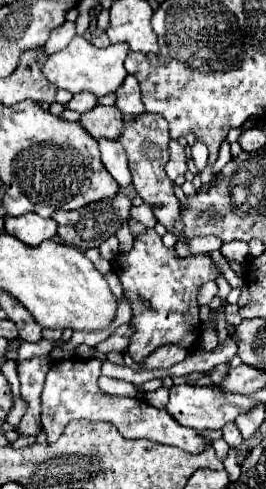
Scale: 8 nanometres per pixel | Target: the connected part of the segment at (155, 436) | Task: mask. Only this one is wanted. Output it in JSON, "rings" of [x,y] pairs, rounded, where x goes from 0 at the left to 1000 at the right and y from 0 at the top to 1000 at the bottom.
{"rings":[[[256,734],[256,738],[211,738],[180,767],[173,787],[158,800],[158,877],[180,890],[180,906],[218,902],[241,873],[278,857],[331,857],[331,861],[406,861],[421,865],[466,894],[481,898],[556,898],[602,910],[669,914],[707,926],[744,926],[759,918],[789,914],[789,902],[759,894],[744,881],[669,869],[617,836],[586,836],[556,828],[541,816],[496,816],[496,812],[421,812],[368,796],[368,771],[376,771],[376,746],[383,738],[338,734]]]}

